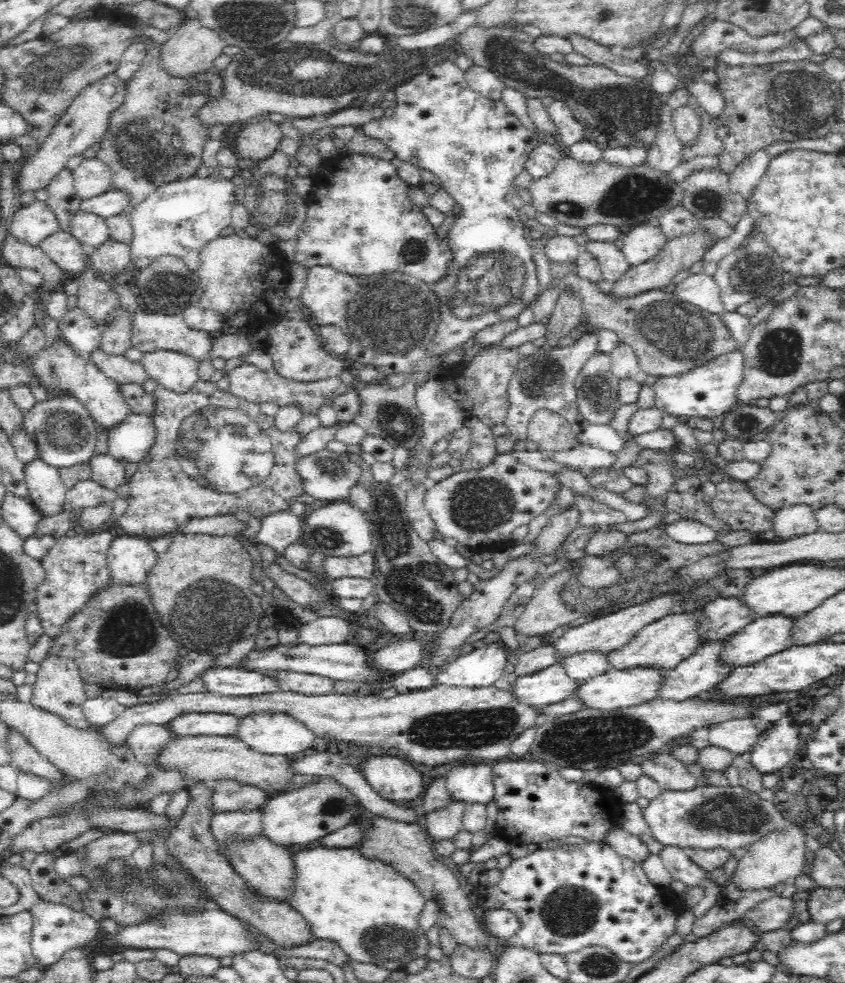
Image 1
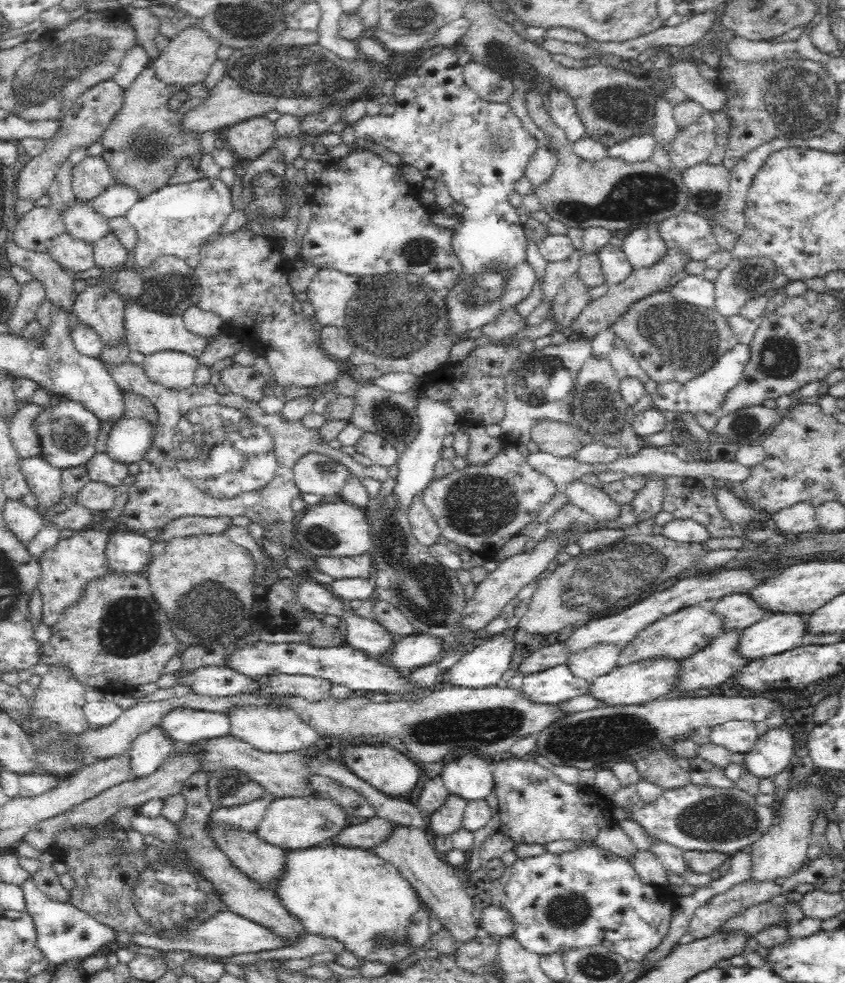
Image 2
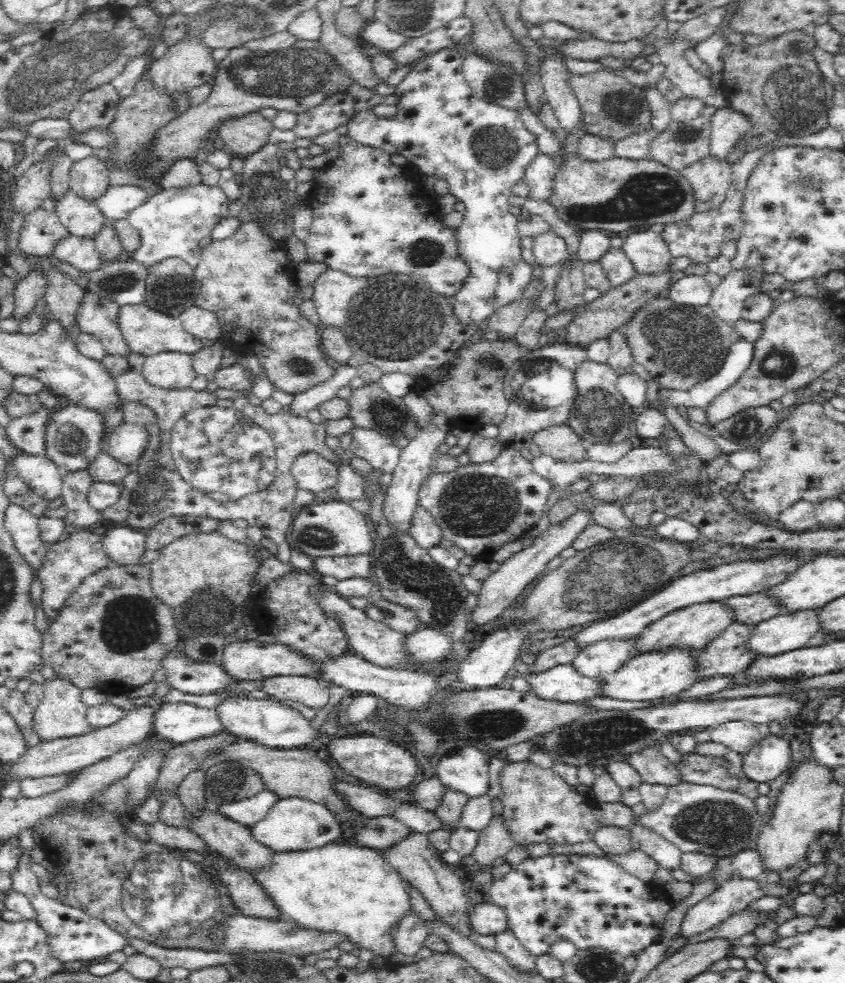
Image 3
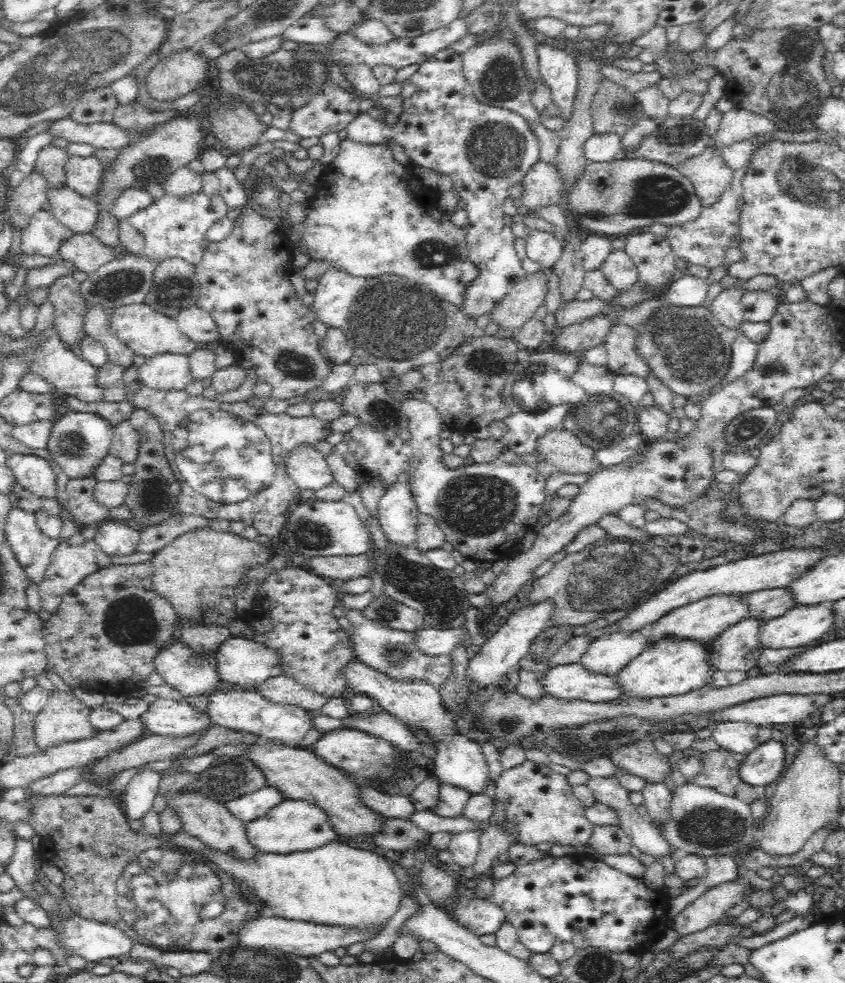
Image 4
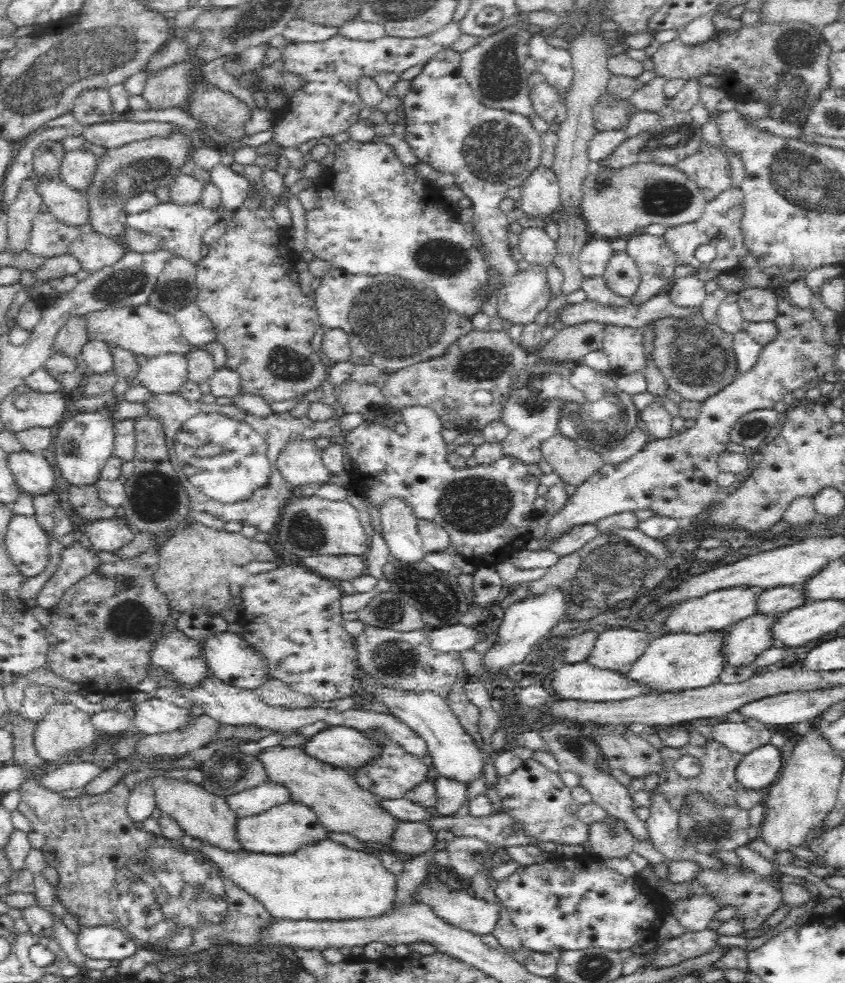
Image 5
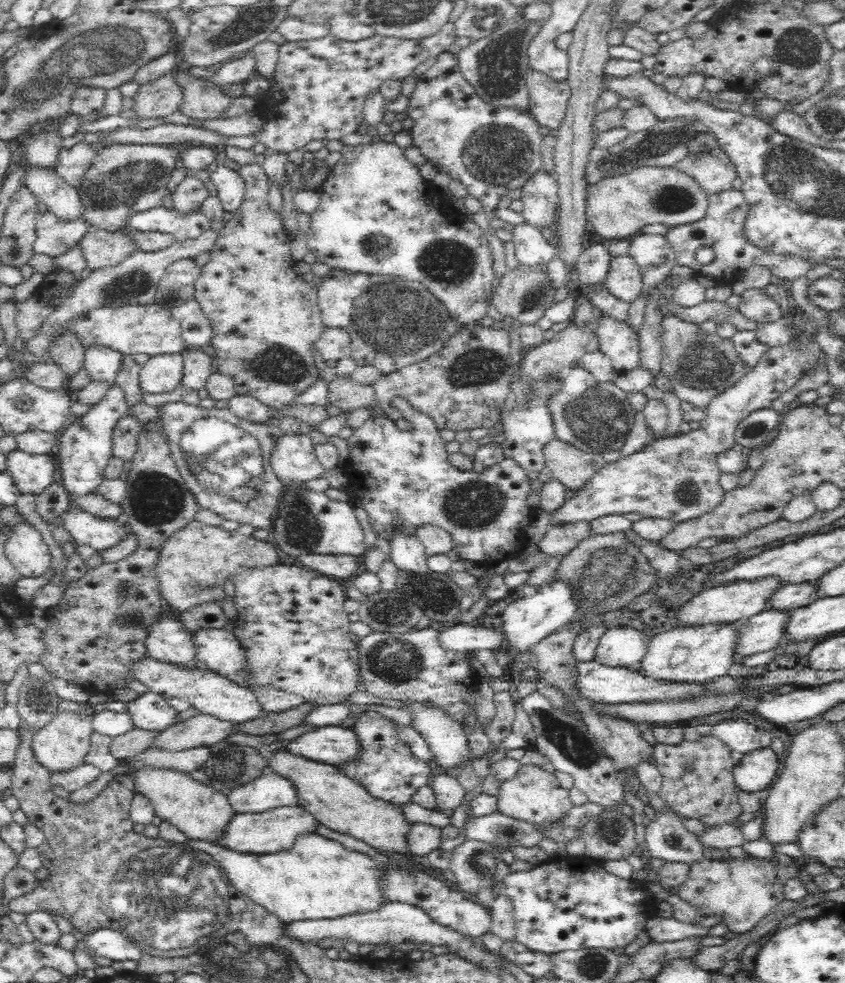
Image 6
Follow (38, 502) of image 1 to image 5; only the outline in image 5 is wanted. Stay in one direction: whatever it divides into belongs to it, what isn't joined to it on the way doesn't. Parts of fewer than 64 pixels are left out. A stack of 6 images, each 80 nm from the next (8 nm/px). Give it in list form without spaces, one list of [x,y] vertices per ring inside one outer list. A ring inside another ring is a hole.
[[[22,449],[9,454],[7,463],[21,493],[35,497],[46,495],[52,488],[58,487],[54,482],[55,471],[42,454]]]

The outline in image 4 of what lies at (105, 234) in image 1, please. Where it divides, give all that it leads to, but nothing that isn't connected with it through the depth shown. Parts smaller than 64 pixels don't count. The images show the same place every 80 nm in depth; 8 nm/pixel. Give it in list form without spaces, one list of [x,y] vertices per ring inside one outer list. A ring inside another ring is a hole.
[[[65,184],[60,188],[50,188],[47,192],[50,210],[66,228],[74,234],[90,233],[97,219],[97,204],[91,198],[84,197]]]

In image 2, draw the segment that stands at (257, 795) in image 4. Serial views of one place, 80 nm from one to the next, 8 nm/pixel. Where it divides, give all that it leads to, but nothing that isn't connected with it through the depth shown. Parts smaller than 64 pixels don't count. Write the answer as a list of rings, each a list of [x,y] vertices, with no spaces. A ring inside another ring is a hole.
[[[265,792],[258,800],[248,804],[214,809],[210,818],[212,823],[218,823],[218,826],[238,827],[240,830],[254,833],[274,800],[272,795]]]

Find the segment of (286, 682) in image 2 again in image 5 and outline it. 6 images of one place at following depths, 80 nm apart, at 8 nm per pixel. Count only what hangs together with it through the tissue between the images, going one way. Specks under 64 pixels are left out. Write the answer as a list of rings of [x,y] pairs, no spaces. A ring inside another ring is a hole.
[[[270,678],[268,682],[261,684],[253,690],[268,705],[274,708],[308,708],[315,701],[310,696],[292,690],[283,682]]]

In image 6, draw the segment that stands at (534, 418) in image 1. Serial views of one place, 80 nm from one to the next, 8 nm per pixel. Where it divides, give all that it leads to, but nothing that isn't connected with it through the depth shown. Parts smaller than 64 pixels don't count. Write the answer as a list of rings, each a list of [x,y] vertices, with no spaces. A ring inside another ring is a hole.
[[[557,438],[550,440],[543,448],[545,456],[545,466],[550,468],[552,479],[561,482],[565,488],[577,492],[582,488],[594,473],[598,472],[603,466],[607,465],[608,459],[605,455],[584,452],[582,449],[574,448],[571,444],[562,442]]]

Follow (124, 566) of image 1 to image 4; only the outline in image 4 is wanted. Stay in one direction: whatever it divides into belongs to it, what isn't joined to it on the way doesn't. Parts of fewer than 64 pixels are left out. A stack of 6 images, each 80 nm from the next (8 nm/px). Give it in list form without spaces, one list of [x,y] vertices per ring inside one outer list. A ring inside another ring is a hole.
[[[108,519],[96,532],[93,540],[108,556],[126,556],[137,550],[140,529],[129,527],[122,521]]]

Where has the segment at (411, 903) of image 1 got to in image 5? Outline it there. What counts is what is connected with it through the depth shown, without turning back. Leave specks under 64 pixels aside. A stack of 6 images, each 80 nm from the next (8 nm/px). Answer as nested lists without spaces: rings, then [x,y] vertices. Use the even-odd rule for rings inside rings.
[[[188,835],[182,836],[177,845],[202,852],[203,856],[220,867],[225,878],[261,902],[275,920],[376,919],[388,914],[395,904],[396,876],[388,872],[378,858],[360,849],[345,847],[329,838],[321,842],[306,844],[284,855],[255,854],[249,851],[230,853]]]

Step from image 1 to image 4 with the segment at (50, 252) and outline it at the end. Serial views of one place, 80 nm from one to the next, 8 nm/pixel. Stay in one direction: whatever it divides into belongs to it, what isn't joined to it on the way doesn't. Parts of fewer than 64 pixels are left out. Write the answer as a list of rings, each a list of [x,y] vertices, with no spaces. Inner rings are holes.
[[[92,233],[75,234],[66,240],[56,258],[74,264],[78,271],[90,275],[114,258],[114,251],[103,247]]]

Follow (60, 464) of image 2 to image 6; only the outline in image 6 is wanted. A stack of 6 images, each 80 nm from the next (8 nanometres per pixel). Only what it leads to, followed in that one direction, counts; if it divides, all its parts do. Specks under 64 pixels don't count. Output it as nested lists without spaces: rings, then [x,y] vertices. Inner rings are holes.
[[[118,384],[113,385],[102,400],[98,401],[90,410],[68,426],[60,438],[61,484],[69,496],[86,496],[87,493],[97,492],[98,486],[105,479],[104,470],[112,458],[112,433],[115,424],[126,415],[128,410],[126,394]]]

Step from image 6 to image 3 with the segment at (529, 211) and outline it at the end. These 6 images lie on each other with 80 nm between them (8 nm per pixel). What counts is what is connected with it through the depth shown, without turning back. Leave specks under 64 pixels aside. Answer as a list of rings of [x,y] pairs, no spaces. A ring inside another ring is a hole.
[[[538,152],[534,160],[526,167],[523,181],[528,185],[527,198],[546,201],[551,185],[559,170],[559,162],[555,158]]]

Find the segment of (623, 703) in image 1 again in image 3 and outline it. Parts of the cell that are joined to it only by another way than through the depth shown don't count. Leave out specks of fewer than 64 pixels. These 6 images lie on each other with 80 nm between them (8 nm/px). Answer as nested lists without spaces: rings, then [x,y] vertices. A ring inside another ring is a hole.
[[[673,648],[636,655],[616,672],[602,679],[602,684],[599,685],[599,695],[616,698],[616,700],[644,702],[644,700],[656,700],[656,698],[680,694],[698,682],[698,671],[694,667],[696,655],[694,651],[673,650]]]

